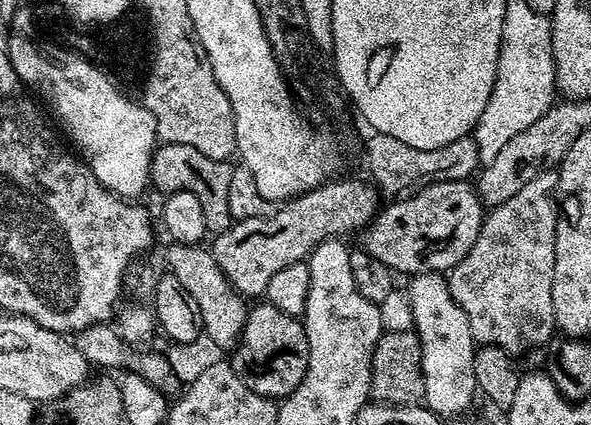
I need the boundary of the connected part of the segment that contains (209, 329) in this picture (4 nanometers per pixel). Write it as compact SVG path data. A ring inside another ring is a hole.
M171 243L169 247L166 252L169 275L175 276L180 281L180 286L184 286L184 290L188 290L188 294L192 294L192 299L196 301L205 339L210 339L212 343L227 350L233 349L242 339L242 331L246 325L247 297L241 296L232 286L232 282L228 282L224 270L220 270L209 247L202 244L175 243Z

